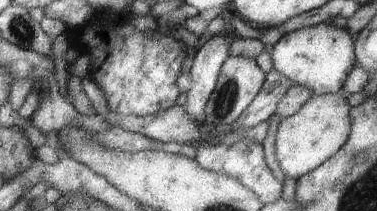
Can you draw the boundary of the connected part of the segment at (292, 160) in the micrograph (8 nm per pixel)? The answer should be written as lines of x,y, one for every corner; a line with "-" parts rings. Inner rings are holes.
337,92
311,97
297,113
282,119
276,133
275,157
286,178
301,178
341,150
351,132
351,109
346,95

